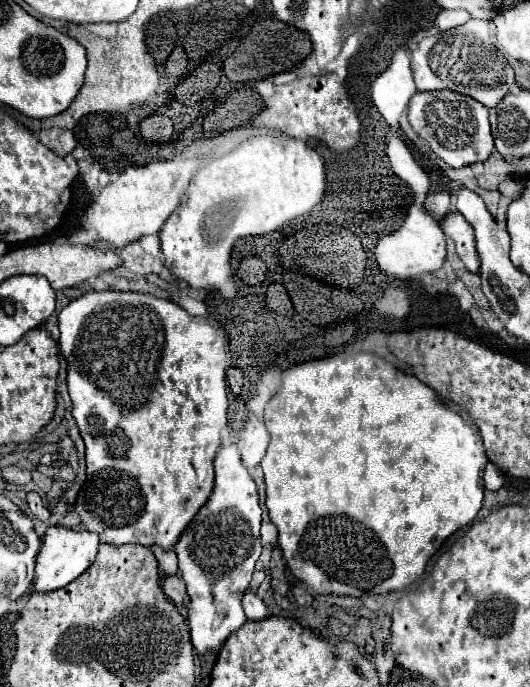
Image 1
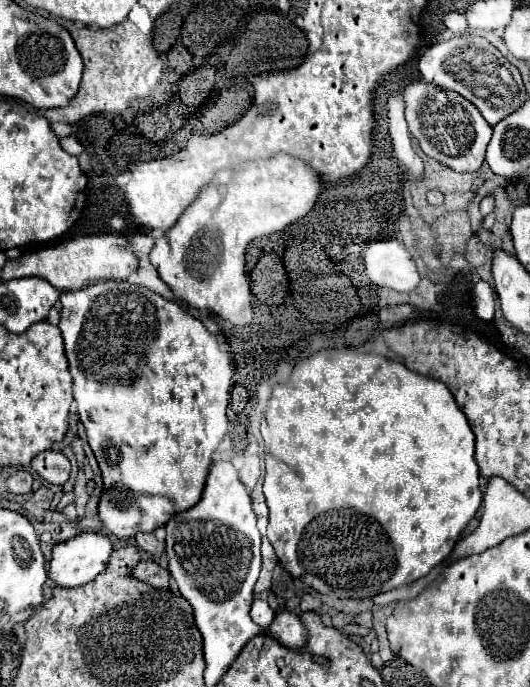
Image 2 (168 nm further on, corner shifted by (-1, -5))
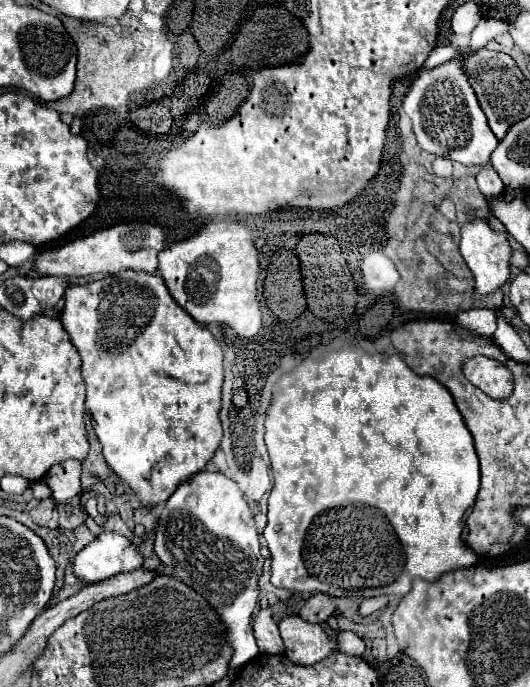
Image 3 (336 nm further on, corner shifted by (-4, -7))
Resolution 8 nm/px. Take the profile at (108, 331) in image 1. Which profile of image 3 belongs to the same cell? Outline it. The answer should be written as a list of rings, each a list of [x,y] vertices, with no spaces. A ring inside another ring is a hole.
[[[124,269],[112,275],[106,275],[102,279],[96,279],[88,285],[70,285],[64,293],[66,305],[62,309],[62,325],[68,331],[74,347],[78,349],[80,357],[82,357],[82,375],[86,381],[86,411],[92,415],[94,419],[94,431],[104,447],[104,457],[106,463],[114,469],[114,473],[126,481],[132,491],[136,493],[136,497],[144,503],[144,505],[154,505],[160,501],[166,501],[176,487],[192,477],[194,473],[202,471],[206,467],[206,463],[212,459],[214,451],[220,445],[222,439],[222,425],[218,419],[218,411],[220,411],[220,389],[222,389],[222,349],[220,343],[214,339],[214,335],[202,327],[200,323],[196,323],[170,295],[164,279],[160,275],[148,275],[148,273],[138,273],[132,269]]]

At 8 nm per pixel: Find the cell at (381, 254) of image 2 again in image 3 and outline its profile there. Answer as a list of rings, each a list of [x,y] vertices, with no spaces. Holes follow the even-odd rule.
[[[372,251],[372,253],[364,255],[360,271],[362,271],[364,287],[370,293],[392,291],[398,281],[398,271],[396,271],[394,263],[380,251]]]

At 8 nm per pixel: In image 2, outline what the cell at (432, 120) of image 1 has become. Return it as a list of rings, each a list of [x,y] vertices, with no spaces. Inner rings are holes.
[[[423,81],[407,85],[403,97],[407,105],[405,119],[409,133],[419,141],[419,147],[425,155],[459,173],[473,173],[483,165],[485,149],[491,137],[491,125],[481,117],[473,103],[465,101],[465,97],[453,91],[437,89],[437,85]]]

